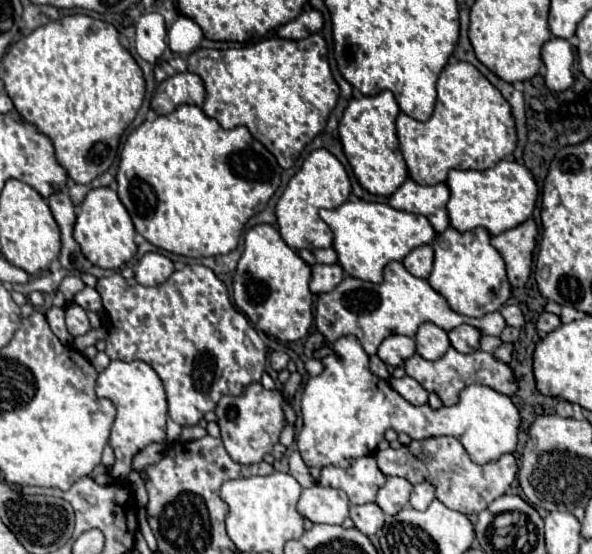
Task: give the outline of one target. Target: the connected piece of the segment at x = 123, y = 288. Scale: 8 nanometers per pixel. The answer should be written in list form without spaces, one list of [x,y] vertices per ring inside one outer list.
[[[195,264],[195,266],[185,266],[183,270],[175,270],[171,274],[171,278],[167,278],[167,282],[159,284],[159,286],[153,286],[153,288],[147,288],[147,286],[141,286],[137,284],[135,280],[125,280],[121,274],[113,274],[109,278],[99,278],[97,284],[95,284],[95,290],[101,294],[101,300],[103,300],[103,308],[109,312],[109,318],[111,318],[111,330],[109,330],[109,336],[107,336],[107,350],[105,354],[111,358],[111,360],[123,360],[123,362],[133,362],[133,360],[141,360],[141,362],[147,362],[155,372],[157,376],[163,380],[163,386],[165,386],[165,392],[167,392],[167,402],[169,402],[169,416],[181,424],[181,426],[193,426],[197,424],[205,412],[213,410],[217,400],[223,396],[223,394],[241,394],[243,388],[251,382],[259,382],[261,380],[261,374],[265,370],[265,344],[263,340],[259,338],[257,330],[251,328],[249,320],[231,306],[229,302],[229,294],[227,294],[227,288],[225,284],[205,266],[201,264]]]

